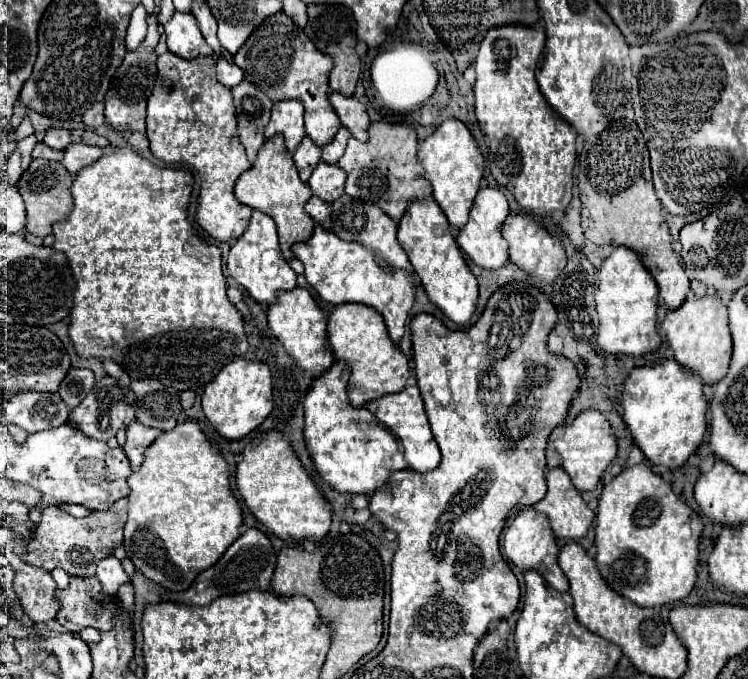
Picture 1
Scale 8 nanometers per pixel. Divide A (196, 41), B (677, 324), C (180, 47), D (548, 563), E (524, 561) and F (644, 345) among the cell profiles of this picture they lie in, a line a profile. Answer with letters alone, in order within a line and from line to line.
A C
B
D E
F

